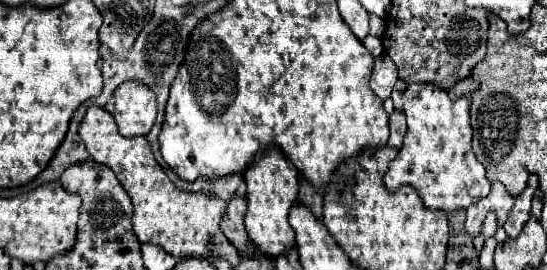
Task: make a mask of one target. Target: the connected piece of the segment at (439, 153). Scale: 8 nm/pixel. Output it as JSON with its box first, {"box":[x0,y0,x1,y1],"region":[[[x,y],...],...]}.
{"box":[383,84,491,212],"region":[[[409,84],[405,94],[407,134],[397,158],[389,164],[383,182],[387,190],[399,190],[399,186],[411,186],[419,192],[423,204],[431,210],[455,212],[485,198],[491,184],[485,176],[485,168],[477,162],[471,148],[471,124],[469,124],[469,98],[451,100],[449,94],[431,84]]]}

